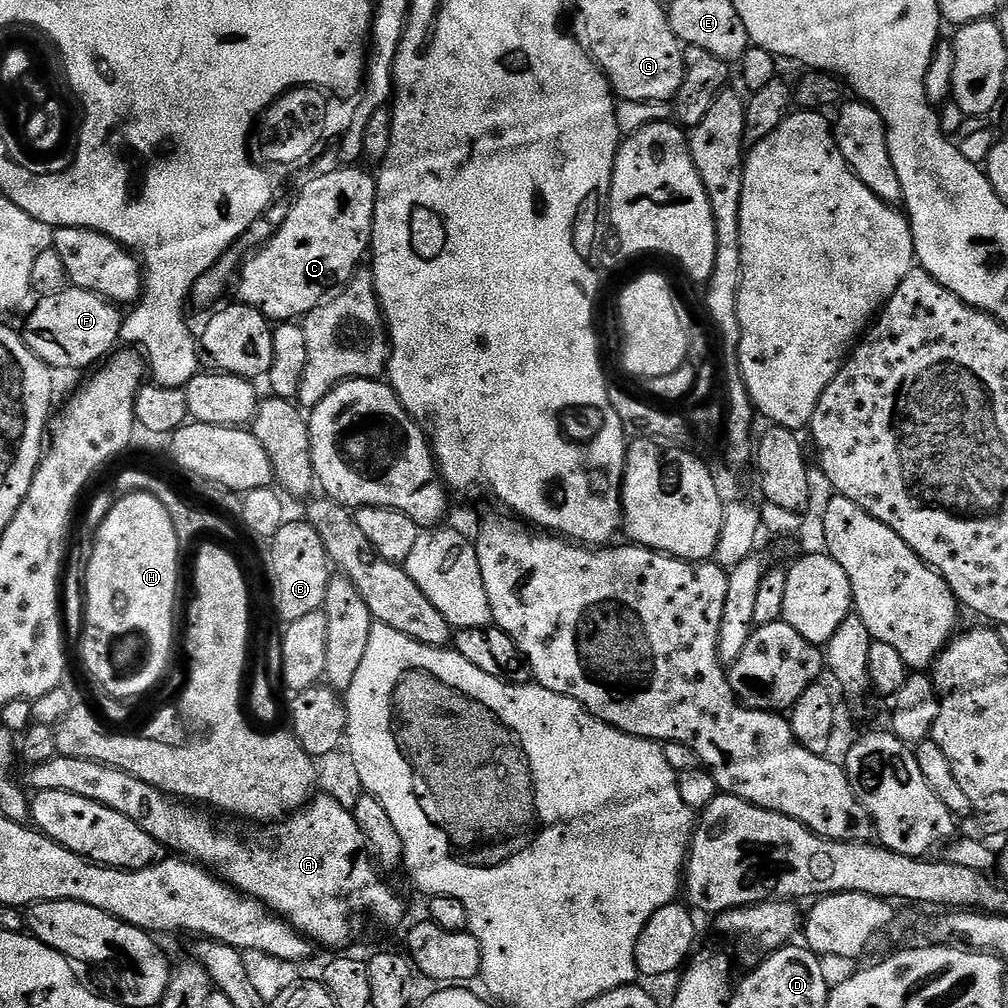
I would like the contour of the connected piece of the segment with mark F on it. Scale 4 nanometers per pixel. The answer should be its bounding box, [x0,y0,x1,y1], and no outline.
[22,286,121,370]

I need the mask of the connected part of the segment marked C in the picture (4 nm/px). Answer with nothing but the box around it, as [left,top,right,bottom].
[234,166,376,322]

